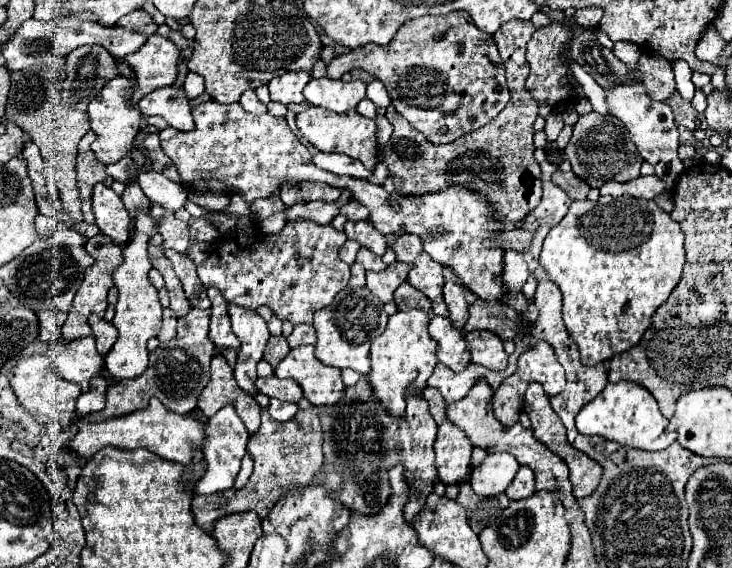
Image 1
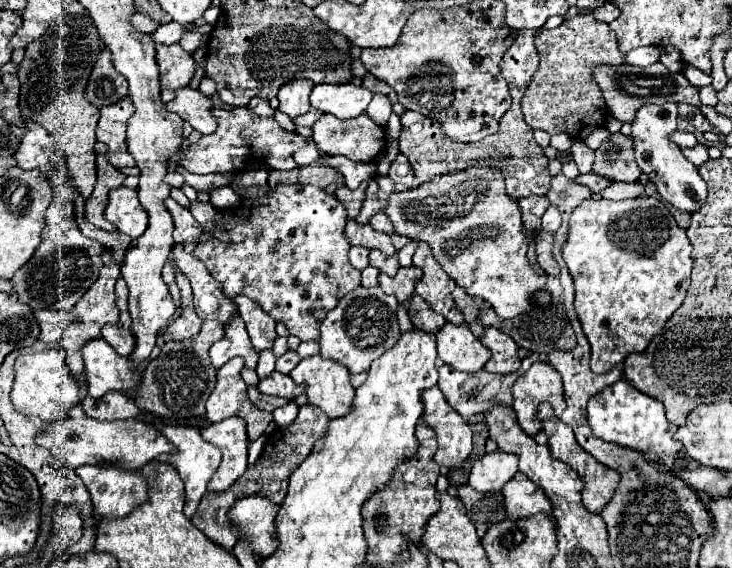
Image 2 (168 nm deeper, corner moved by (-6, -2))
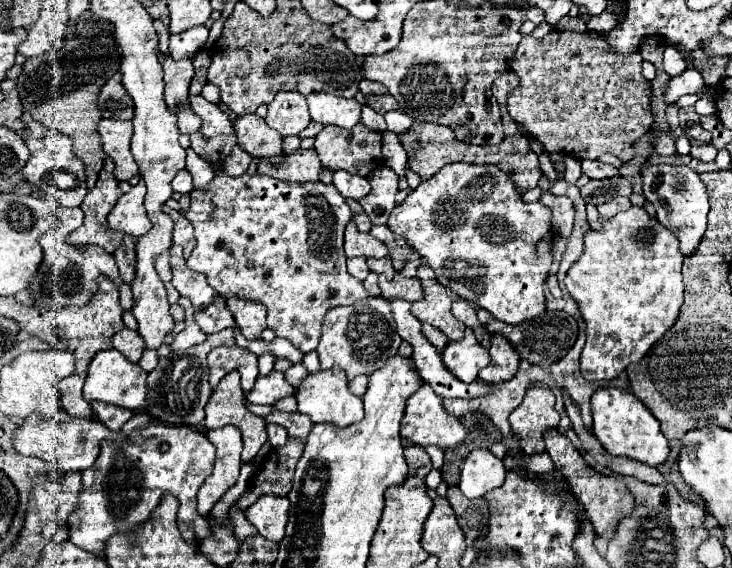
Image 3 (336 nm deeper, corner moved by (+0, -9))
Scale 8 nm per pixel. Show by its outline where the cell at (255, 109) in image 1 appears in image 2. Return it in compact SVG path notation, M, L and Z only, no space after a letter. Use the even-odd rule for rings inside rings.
M251 99L249 101L249 105L247 105L247 109L251 111L251 113L255 113L257 117L273 117L273 109L271 109L271 105L269 105L269 101L265 101L265 99Z

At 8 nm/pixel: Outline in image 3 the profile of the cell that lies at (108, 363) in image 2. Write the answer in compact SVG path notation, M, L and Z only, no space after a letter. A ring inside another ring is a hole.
M103 350L97 352L95 358L89 362L87 368L87 380L83 386L85 400L101 400L107 404L115 404L127 410L143 410L147 408L147 386L145 386L147 372L141 370L139 364L129 362L125 356L121 356L117 350Z

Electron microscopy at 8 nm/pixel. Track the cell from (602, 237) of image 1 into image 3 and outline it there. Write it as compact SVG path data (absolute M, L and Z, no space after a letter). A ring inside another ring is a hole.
M631 206L613 218L599 216L599 220L601 230L587 230L583 236L585 250L565 276L565 286L585 320L587 342L581 354L581 376L591 382L613 380L629 364L639 362L647 350L663 336L663 332L673 326L683 304L683 254L679 250L677 236L659 224L657 218L649 216L643 206Z

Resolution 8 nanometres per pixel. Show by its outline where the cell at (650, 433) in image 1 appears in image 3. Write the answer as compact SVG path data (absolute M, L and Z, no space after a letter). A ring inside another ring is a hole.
M599 388L591 396L591 414L595 418L593 434L609 454L629 456L649 466L659 466L667 460L671 446L659 430L659 420L629 390Z

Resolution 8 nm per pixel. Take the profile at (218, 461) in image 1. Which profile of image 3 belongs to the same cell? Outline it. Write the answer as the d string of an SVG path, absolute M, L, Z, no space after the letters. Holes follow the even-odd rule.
M221 426L207 432L207 440L217 448L213 474L205 480L197 494L197 510L207 516L215 502L237 482L241 466L241 432L235 426Z

